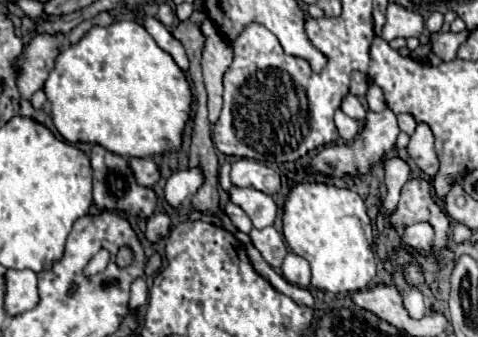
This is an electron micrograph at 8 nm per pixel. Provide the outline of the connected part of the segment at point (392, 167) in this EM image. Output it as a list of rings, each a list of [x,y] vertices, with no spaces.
[[[389,158],[385,160],[385,182],[387,182],[387,198],[385,198],[385,212],[391,216],[397,210],[399,192],[403,184],[411,178],[411,170],[405,160]]]

